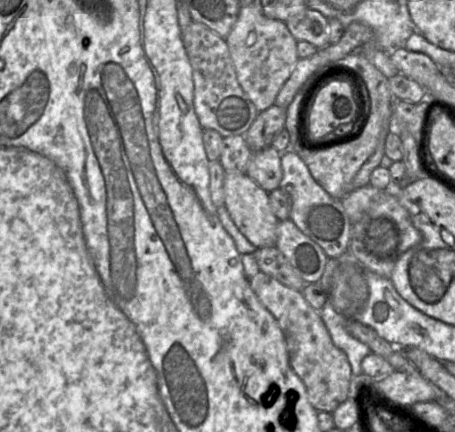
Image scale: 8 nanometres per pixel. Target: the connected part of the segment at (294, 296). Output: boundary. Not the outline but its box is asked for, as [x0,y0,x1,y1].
[249,271,352,413]

